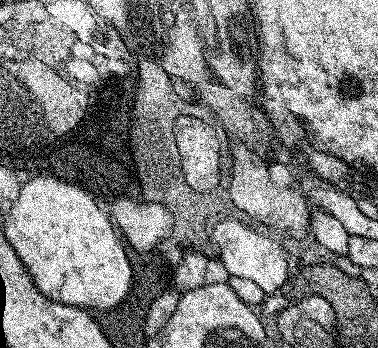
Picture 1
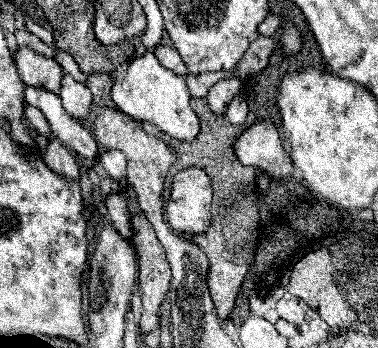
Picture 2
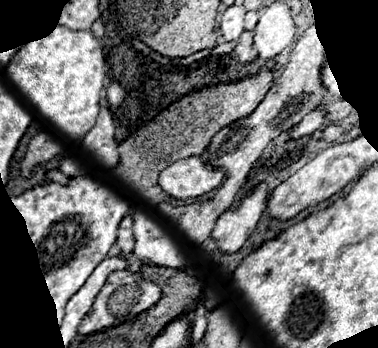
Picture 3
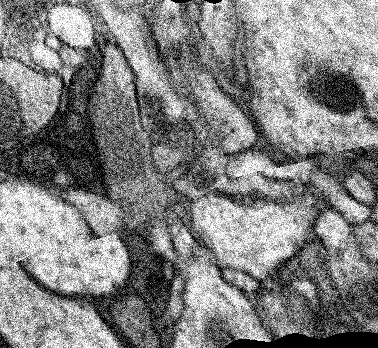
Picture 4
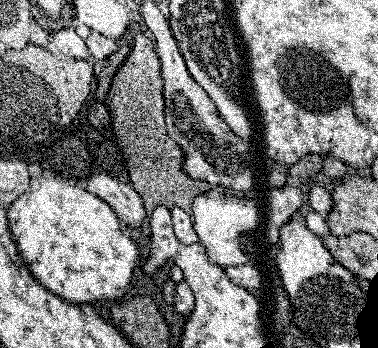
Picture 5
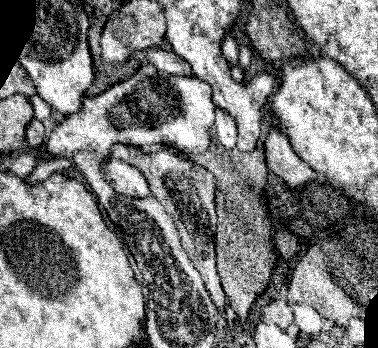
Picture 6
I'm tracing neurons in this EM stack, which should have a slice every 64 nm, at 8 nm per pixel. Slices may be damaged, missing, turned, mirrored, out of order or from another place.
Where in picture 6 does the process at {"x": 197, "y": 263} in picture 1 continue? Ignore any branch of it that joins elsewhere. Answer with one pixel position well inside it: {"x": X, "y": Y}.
{"x": 225, "y": 124}

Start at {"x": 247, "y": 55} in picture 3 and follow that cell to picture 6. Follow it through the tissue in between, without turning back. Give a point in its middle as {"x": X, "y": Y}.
{"x": 278, "y": 311}

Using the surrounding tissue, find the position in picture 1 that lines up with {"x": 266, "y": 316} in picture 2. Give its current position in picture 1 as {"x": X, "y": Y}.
{"x": 103, "y": 56}

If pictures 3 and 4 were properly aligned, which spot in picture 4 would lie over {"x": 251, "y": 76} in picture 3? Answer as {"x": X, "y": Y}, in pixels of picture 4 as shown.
{"x": 104, "y": 62}

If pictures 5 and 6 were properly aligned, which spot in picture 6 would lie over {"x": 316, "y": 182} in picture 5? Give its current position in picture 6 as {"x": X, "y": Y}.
{"x": 36, "y": 152}

